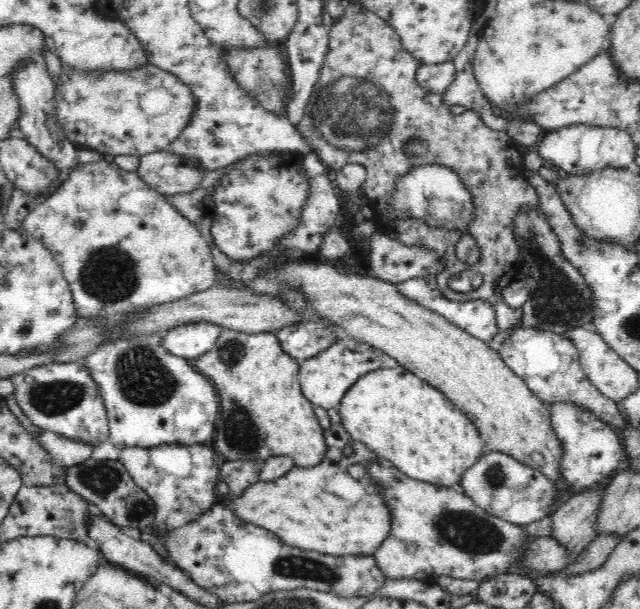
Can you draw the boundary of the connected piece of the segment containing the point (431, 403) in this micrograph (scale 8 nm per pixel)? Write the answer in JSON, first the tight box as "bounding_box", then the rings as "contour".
{"bounding_box":[338,365,487,489],"contour":[[[401,365],[394,368],[381,367],[363,374],[341,398],[338,409],[341,423],[357,442],[362,442],[369,450],[389,460],[407,476],[423,482],[460,489],[463,472],[469,470],[487,451],[475,423],[441,391]]]}

